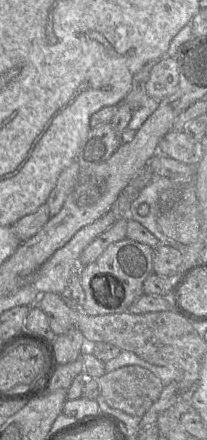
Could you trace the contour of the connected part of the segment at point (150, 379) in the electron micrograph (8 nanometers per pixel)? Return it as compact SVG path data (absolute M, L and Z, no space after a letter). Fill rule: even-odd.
M137 365L120 367L98 378L100 395L114 409L142 417L159 398L164 385L151 371Z

